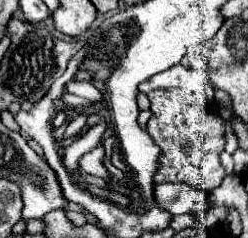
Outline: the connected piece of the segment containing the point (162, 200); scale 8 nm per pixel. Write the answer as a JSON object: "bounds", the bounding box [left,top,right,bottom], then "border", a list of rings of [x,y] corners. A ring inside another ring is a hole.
{"bounds":[154,182,208,214],"border":[[[168,182],[168,184],[156,184],[154,186],[154,198],[158,208],[176,214],[192,214],[192,212],[204,212],[208,208],[208,200],[204,202],[204,194],[188,184],[180,182]]]}

